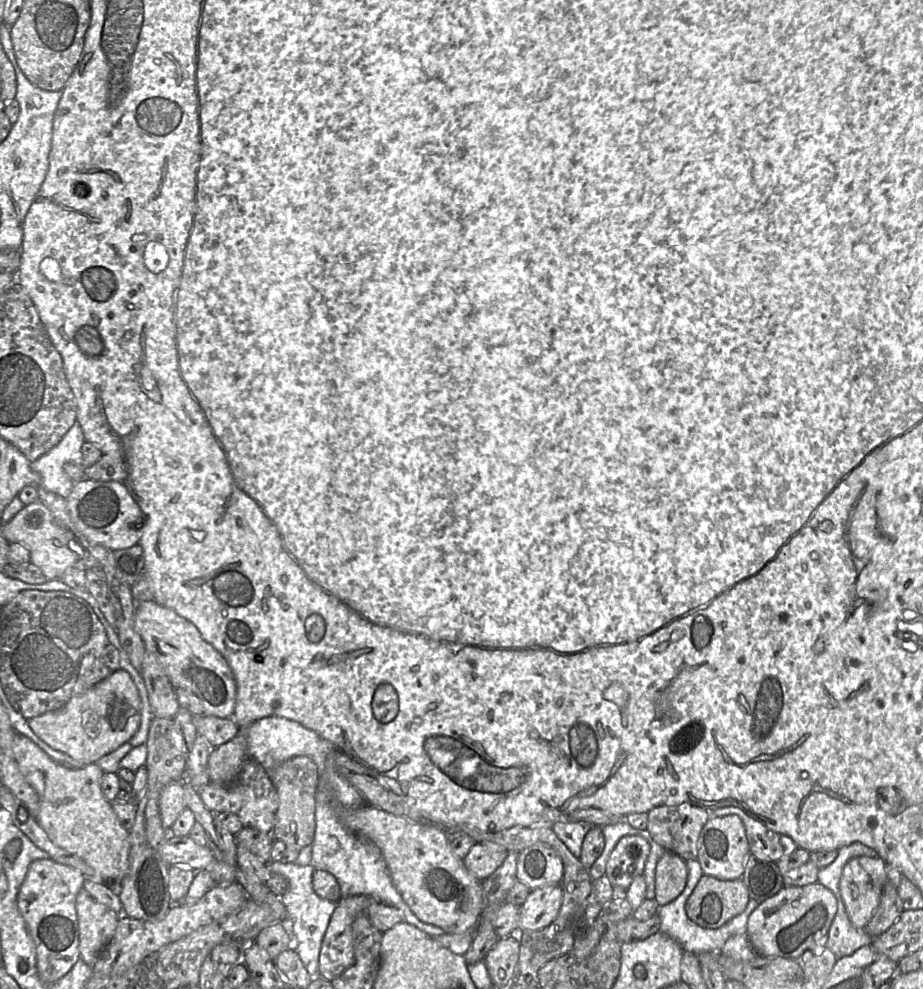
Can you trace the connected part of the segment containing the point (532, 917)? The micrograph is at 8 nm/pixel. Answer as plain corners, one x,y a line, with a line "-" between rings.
561,884
531,890
525,902
520,906
518,932
540,930
550,925
560,911
562,899

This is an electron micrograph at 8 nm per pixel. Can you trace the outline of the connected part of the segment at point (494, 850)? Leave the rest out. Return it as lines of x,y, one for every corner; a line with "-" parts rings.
475,843
463,858
467,870
483,881
494,873
504,862
508,851
494,843

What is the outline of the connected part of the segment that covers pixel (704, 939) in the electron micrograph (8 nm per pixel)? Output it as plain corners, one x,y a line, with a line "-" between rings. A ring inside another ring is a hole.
697,858
687,860
686,865
688,876
684,890
676,899
670,903
659,906
657,911
657,915
660,918
660,931
676,940
680,944
683,951
692,952
696,955
699,955
703,952
717,953
731,936
747,933
748,918
760,903
755,899
749,899
748,904
742,913
731,918
729,921
718,928
704,928
697,925
687,916
685,905
688,897
691,895
704,873

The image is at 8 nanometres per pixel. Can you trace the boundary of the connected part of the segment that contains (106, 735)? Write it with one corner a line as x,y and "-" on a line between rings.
119,669
61,708
27,719
33,732
49,747
86,765
128,743
141,720
141,699
130,674

